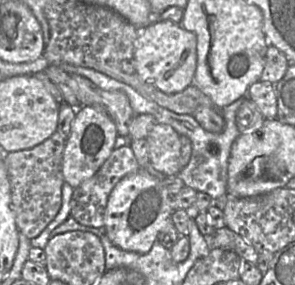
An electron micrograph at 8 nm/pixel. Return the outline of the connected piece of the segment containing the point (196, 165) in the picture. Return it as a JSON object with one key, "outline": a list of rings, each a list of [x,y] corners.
{"outline":[[[67,63],[60,64],[58,67],[67,72],[69,75],[77,74],[87,78],[103,90],[119,90],[124,92],[128,97],[135,115],[151,114],[154,116],[158,124],[168,124],[174,128],[179,135],[188,137],[192,146],[191,158],[187,165],[180,170],[177,176],[184,182],[185,186],[193,188],[196,191],[206,193],[213,199],[218,199],[227,195],[228,161],[232,144],[240,134],[236,126],[236,113],[245,97],[241,97],[230,105],[220,109],[225,125],[222,132],[213,133],[203,129],[192,114],[178,114],[164,108],[154,101],[145,98],[128,84],[117,81],[94,69],[74,66]]]}

